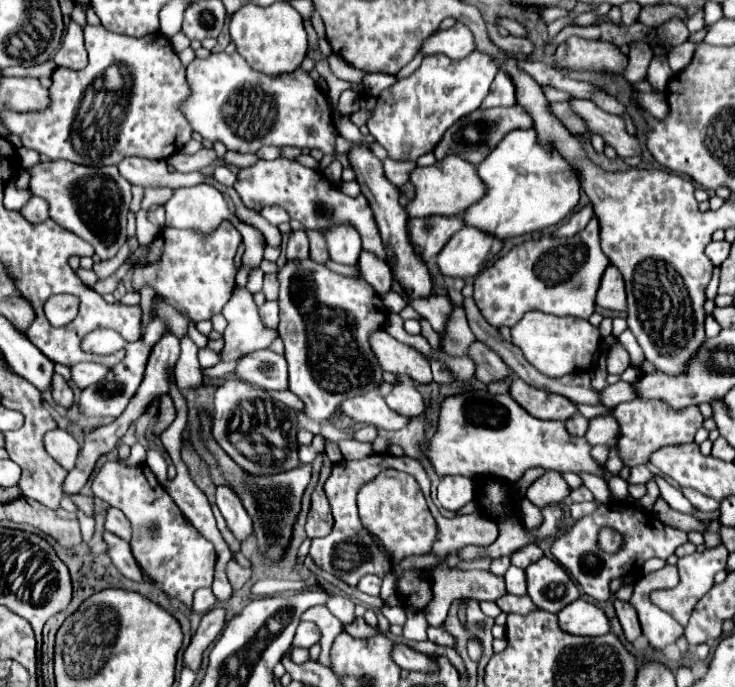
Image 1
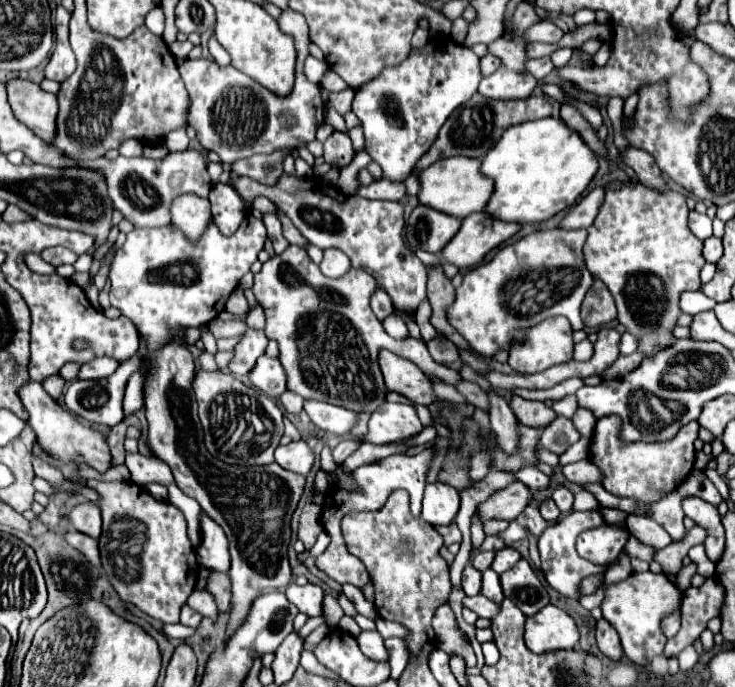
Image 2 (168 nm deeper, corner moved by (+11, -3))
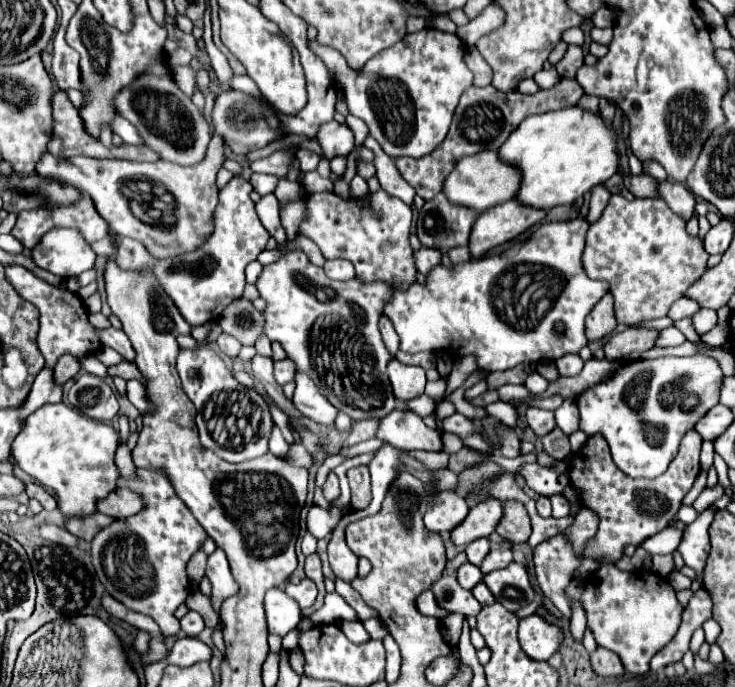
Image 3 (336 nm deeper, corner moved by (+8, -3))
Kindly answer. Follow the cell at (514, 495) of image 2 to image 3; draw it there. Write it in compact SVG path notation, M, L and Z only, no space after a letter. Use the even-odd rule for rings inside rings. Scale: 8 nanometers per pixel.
M488 497L472 505L464 523L452 529L452 541L456 545L468 545L474 539L490 537L490 533L494 533L502 515L504 515L504 507L502 507L502 501L496 497Z

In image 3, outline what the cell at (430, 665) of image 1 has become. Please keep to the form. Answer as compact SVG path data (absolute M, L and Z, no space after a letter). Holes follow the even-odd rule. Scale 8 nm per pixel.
M342 621L342 623L340 623L340 629L342 629L344 635L346 635L352 643L356 643L356 645L362 645L362 643L368 643L368 641L370 641L370 635L368 635L368 631L364 629L364 625L362 625L360 621L354 621L354 623Z

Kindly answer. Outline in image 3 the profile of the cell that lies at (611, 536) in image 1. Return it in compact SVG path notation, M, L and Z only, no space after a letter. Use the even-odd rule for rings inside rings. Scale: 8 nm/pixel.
M692 429L682 437L680 451L666 469L666 473L648 479L630 477L612 463L612 455L608 455L608 443L602 435L592 435L586 445L572 455L572 463L568 465L570 483L580 491L584 505L594 509L600 517L598 533L586 541L582 555L598 561L598 565L614 565L622 555L626 545L640 545L646 537L664 529L672 517L680 509L682 497L690 491L696 475L700 473L700 445L702 437Z

